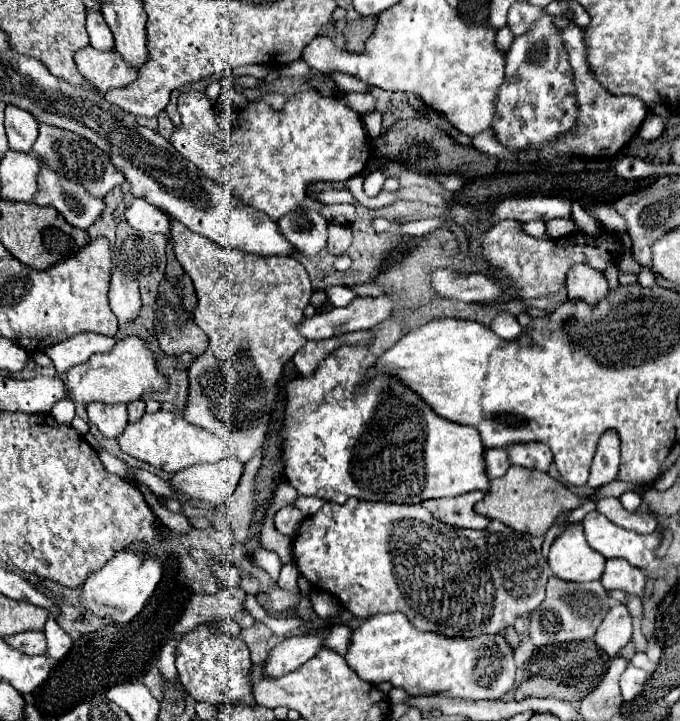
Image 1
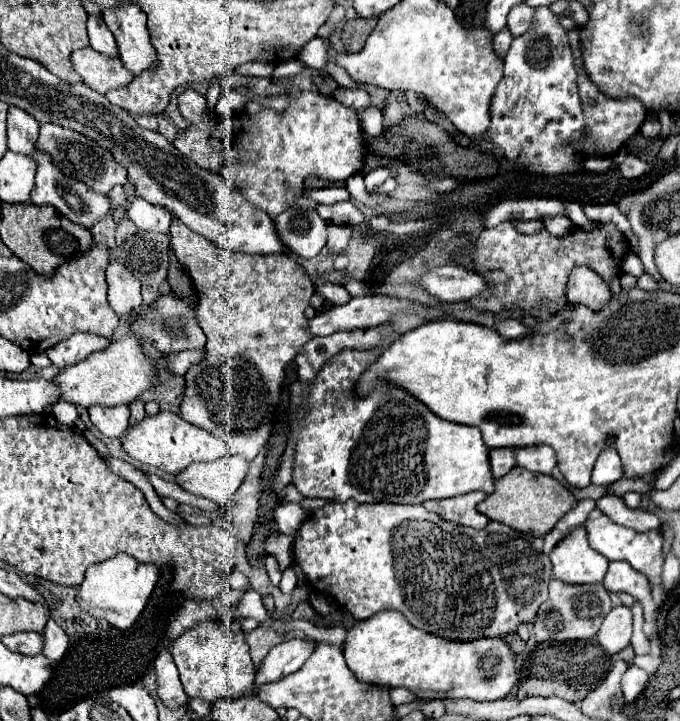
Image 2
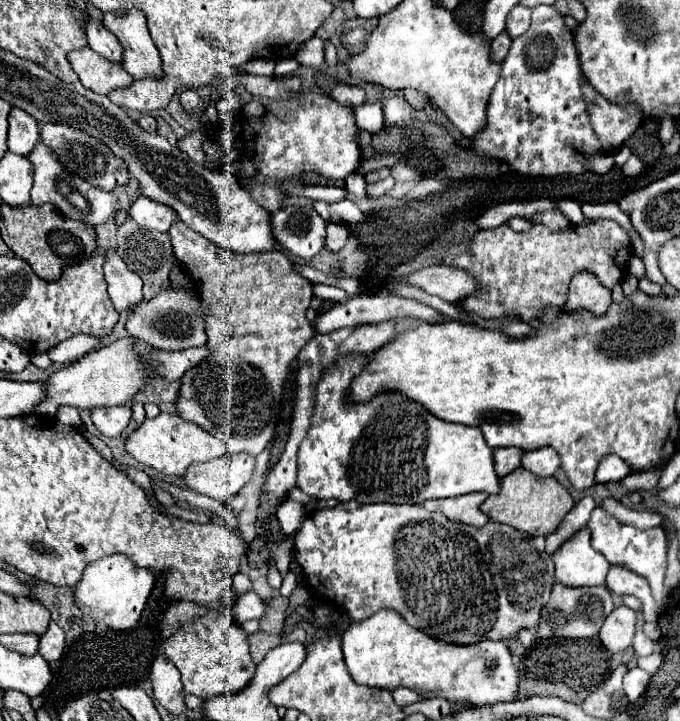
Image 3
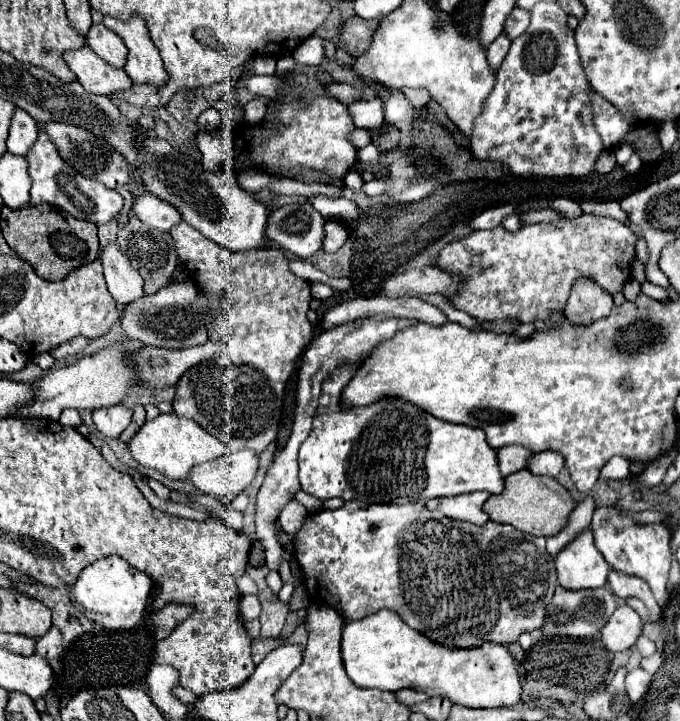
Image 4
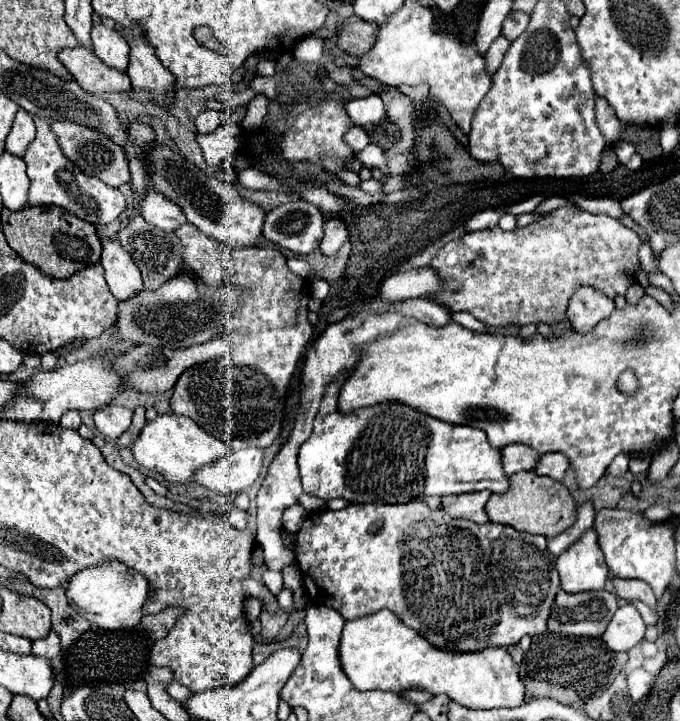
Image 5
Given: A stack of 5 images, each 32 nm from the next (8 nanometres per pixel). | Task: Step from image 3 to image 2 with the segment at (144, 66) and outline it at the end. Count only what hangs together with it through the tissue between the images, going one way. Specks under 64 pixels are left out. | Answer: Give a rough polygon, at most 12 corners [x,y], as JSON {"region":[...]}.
{"region":[[136,4],[108,8],[124,66],[140,76],[156,68],[146,16]]}

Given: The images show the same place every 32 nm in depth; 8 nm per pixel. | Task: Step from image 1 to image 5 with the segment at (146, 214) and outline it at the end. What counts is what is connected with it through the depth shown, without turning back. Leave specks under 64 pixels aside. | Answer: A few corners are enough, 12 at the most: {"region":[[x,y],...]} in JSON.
{"region":[[156,190],[138,204],[144,220],[172,232],[186,224],[178,204]]}

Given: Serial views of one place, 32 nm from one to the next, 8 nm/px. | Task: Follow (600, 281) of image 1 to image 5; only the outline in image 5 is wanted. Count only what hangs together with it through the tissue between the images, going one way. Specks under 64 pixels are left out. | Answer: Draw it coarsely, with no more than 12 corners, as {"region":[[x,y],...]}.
{"region":[[580,288],[568,318],[576,332],[590,332],[614,310],[614,300]]}

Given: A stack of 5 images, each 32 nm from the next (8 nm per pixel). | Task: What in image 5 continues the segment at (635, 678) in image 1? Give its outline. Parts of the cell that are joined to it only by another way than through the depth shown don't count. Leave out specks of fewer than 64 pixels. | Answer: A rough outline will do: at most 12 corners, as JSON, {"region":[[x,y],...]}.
{"region":[[644,668],[628,674],[628,688],[634,702],[644,698],[654,684]]}

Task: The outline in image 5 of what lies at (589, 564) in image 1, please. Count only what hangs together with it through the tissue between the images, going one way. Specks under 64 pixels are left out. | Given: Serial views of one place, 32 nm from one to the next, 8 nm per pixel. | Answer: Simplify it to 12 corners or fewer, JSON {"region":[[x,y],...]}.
{"region":[[590,528],[556,560],[568,594],[602,590],[608,566]]}

